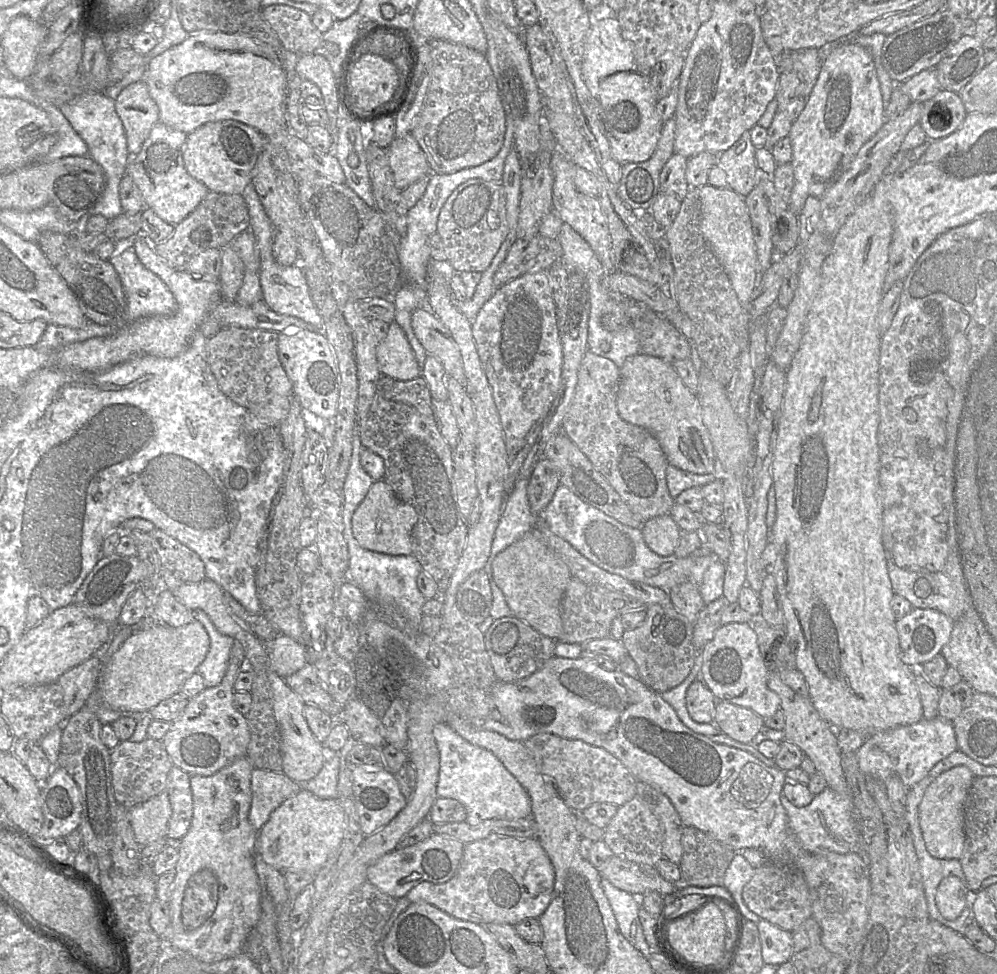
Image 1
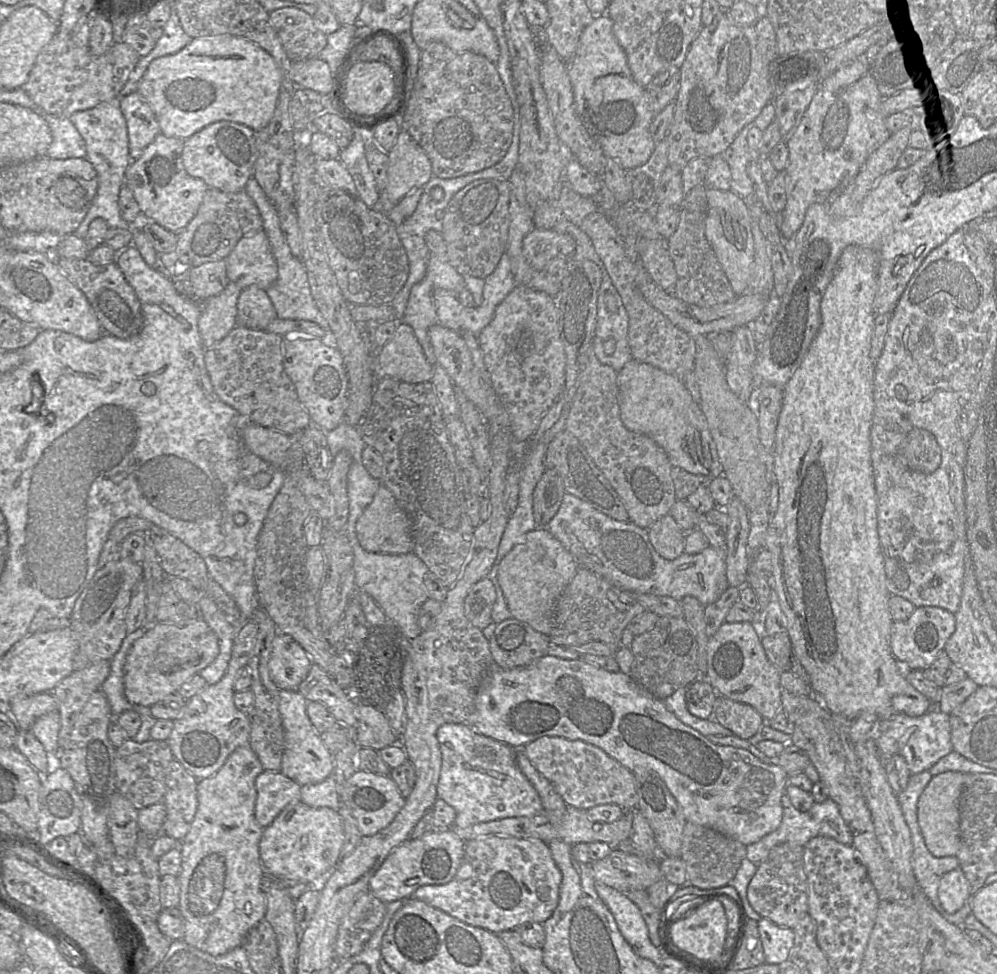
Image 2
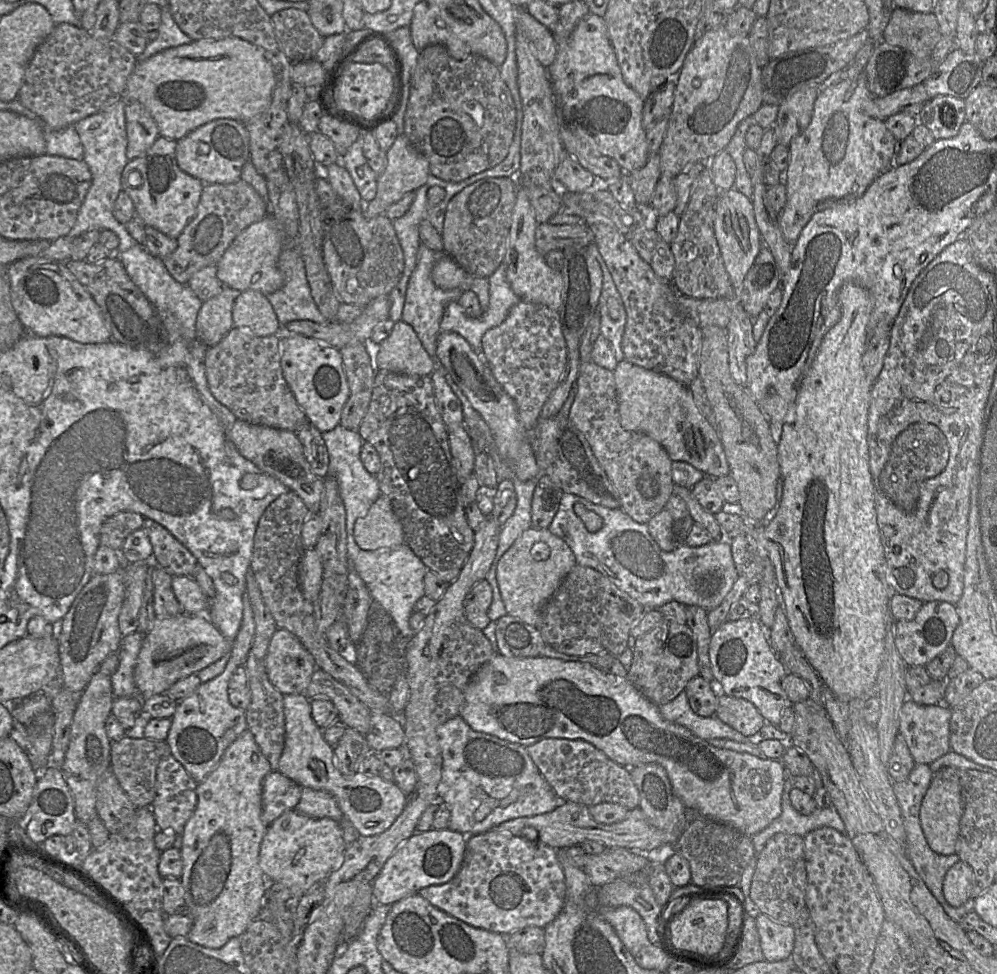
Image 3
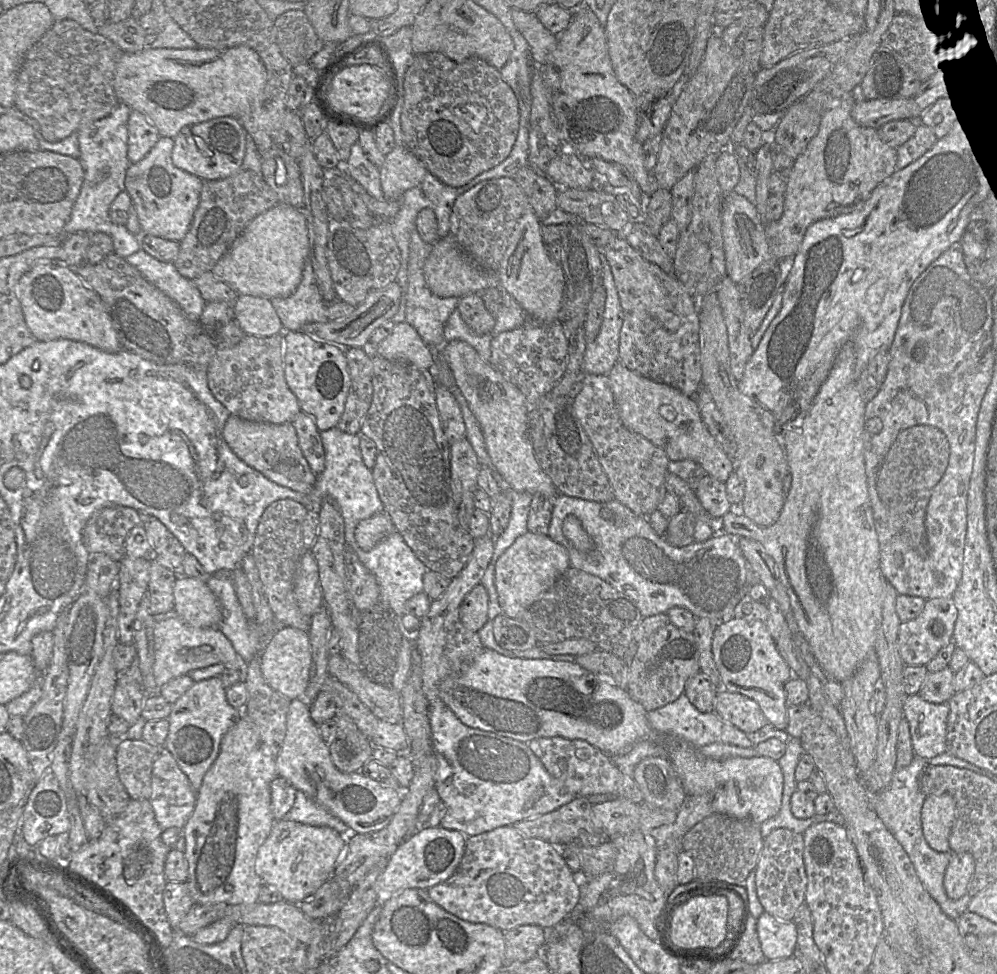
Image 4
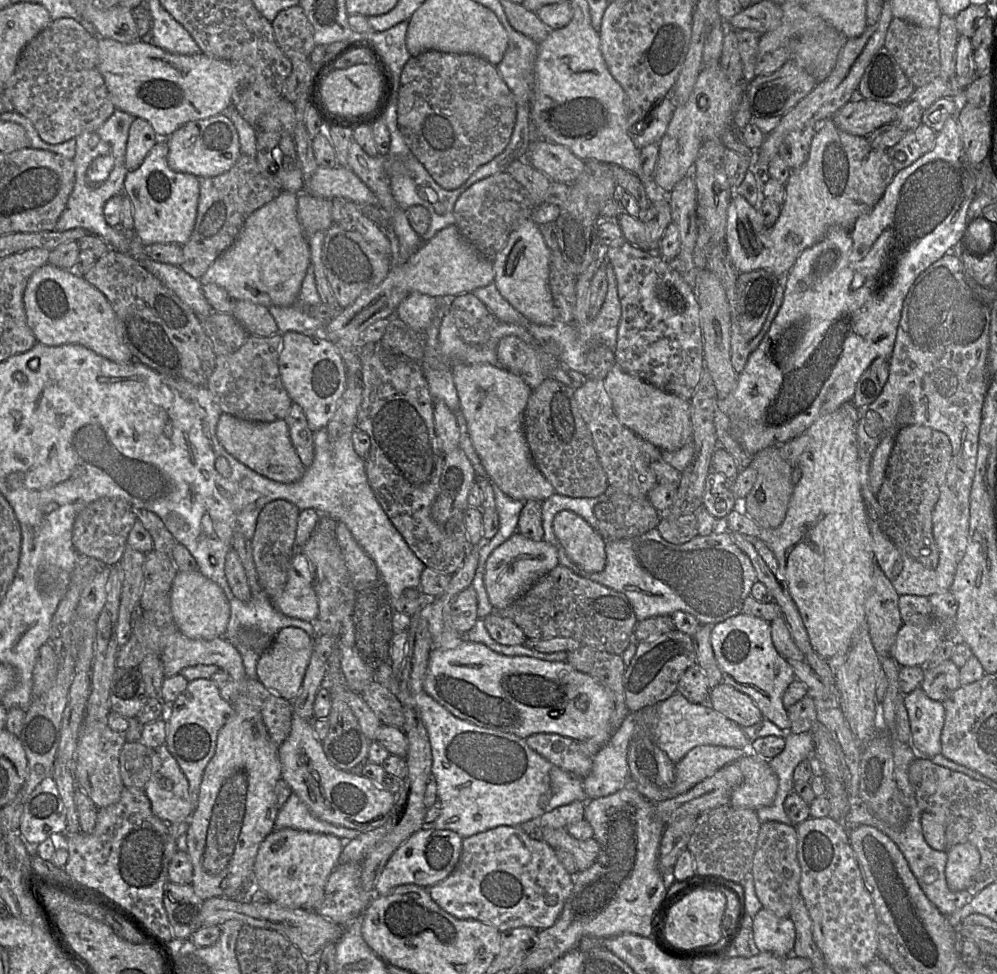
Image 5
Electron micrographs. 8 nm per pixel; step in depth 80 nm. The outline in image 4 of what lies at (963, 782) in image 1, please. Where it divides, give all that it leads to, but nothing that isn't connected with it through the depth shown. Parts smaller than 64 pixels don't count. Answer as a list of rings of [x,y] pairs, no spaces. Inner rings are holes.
[[[947,793],[930,795],[924,800],[921,823],[924,838],[937,852],[948,852],[949,836],[956,816],[954,798]]]

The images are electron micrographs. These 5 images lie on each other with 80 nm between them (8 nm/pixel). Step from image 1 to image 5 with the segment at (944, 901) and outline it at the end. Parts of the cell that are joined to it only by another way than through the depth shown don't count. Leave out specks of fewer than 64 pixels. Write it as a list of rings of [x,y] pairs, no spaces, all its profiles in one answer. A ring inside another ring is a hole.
[[[969,842],[947,849],[945,877],[949,889],[953,892],[966,890],[979,863],[979,851]]]

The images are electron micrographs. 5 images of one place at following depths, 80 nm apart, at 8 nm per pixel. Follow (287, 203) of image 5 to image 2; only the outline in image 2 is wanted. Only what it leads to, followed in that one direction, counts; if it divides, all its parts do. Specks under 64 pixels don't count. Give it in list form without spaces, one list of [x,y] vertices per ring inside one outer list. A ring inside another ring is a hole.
[[[262,229],[241,237],[225,260],[228,281],[241,288],[257,285],[266,290],[278,277],[276,260]]]

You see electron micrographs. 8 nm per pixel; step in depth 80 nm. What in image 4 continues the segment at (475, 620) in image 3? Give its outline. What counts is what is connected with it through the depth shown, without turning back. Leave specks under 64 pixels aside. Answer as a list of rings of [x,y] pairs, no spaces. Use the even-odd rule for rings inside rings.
[[[479,583],[464,597],[459,616],[465,628],[477,632],[488,619],[489,596],[486,588]]]

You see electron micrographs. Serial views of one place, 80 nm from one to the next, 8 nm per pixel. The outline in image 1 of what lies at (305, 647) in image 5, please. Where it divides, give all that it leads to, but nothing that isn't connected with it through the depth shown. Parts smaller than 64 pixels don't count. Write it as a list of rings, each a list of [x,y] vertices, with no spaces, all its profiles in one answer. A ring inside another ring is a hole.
[[[278,634],[266,644],[271,668],[283,679],[308,663],[305,648],[285,634]]]

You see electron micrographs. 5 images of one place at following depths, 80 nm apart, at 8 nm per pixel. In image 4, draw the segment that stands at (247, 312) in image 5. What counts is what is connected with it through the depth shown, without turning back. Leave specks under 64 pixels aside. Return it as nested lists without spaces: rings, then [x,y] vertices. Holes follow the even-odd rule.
[[[238,295],[232,304],[232,309],[233,320],[246,335],[268,337],[284,331],[270,299]]]

